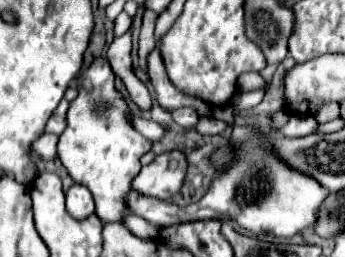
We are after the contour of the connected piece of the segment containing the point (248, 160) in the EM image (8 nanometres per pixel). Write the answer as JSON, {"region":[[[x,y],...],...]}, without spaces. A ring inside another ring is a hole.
{"region":[[[234,126],[232,130],[232,144],[238,144],[240,150],[232,166],[222,174],[216,176],[212,188],[204,194],[200,202],[188,206],[174,206],[172,202],[140,196],[130,190],[128,208],[132,214],[152,222],[158,228],[194,222],[194,220],[234,220],[242,228],[250,232],[268,232],[274,236],[294,236],[308,226],[314,226],[316,212],[322,200],[328,196],[328,190],[322,188],[316,180],[288,168],[280,158],[276,158],[264,144],[264,138],[256,134],[252,128]]]}

